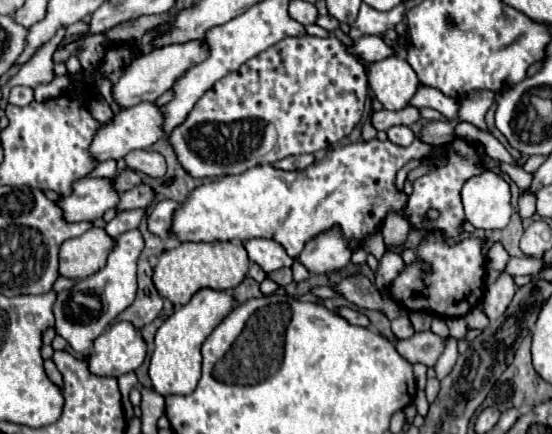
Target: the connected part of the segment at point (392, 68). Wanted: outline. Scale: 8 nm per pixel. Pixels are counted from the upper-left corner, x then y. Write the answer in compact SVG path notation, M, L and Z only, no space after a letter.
M388 56L370 64L368 84L386 110L402 110L418 90L418 76L400 56Z

